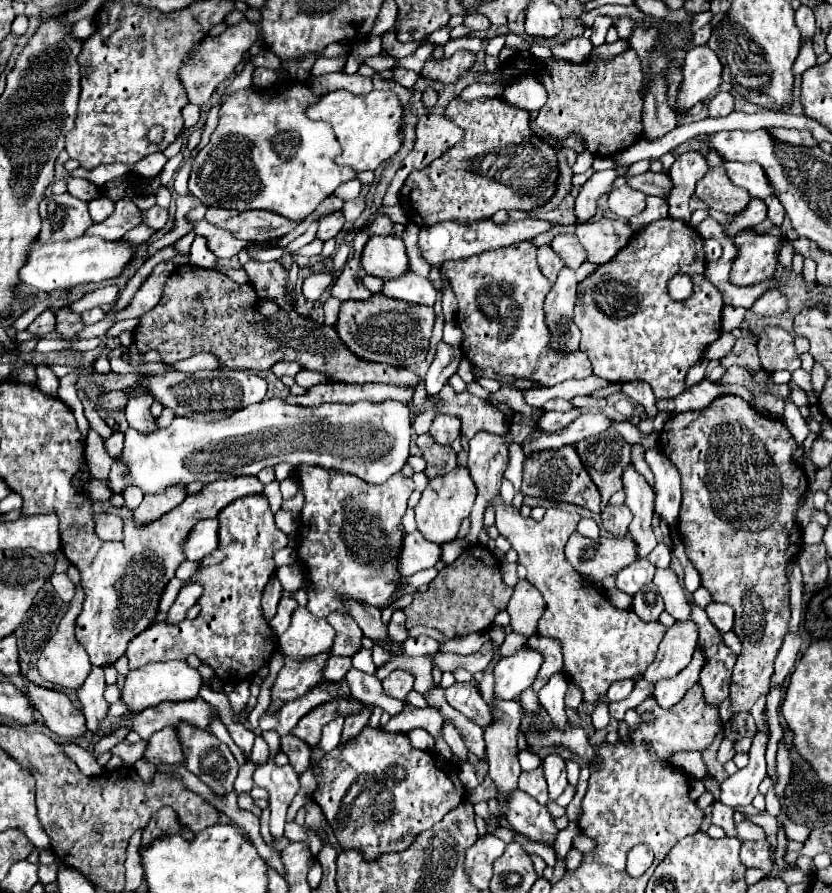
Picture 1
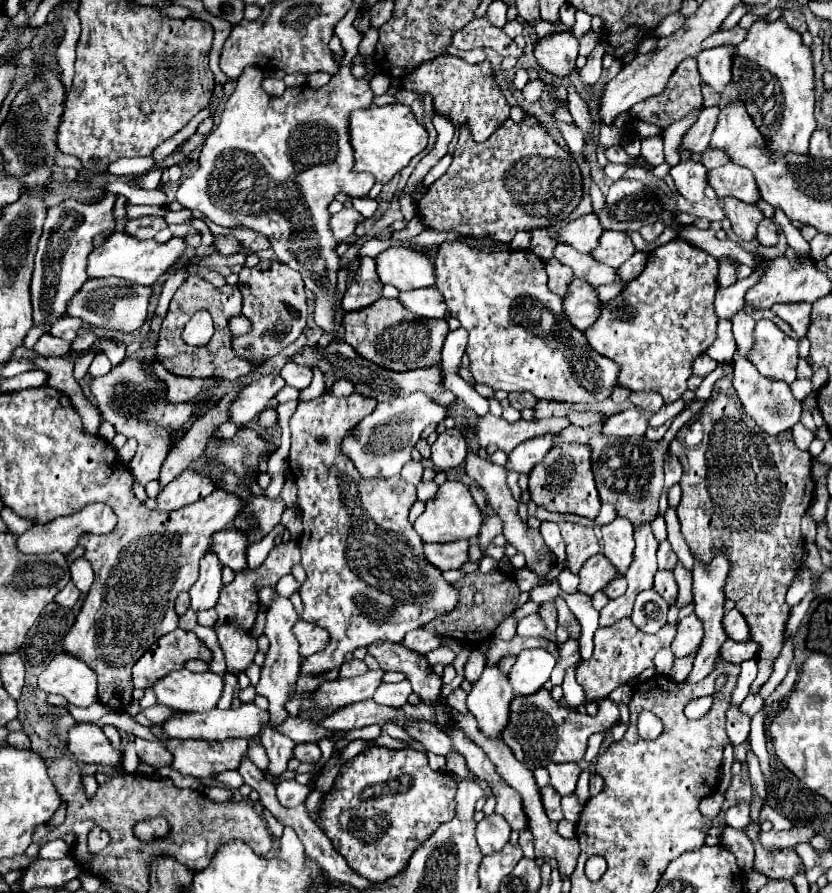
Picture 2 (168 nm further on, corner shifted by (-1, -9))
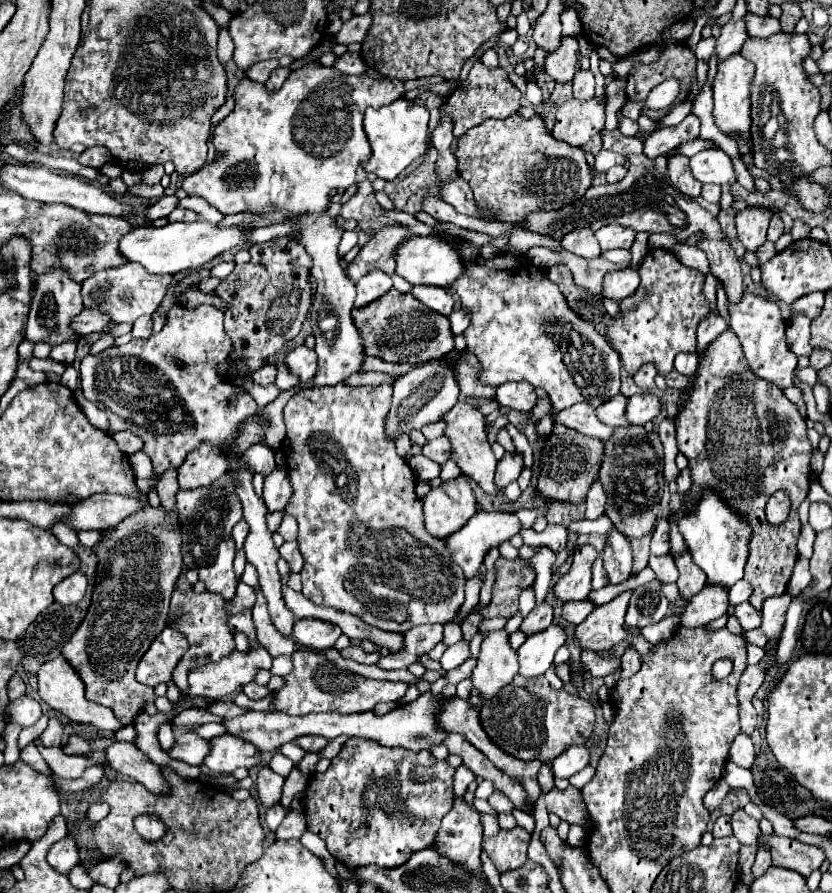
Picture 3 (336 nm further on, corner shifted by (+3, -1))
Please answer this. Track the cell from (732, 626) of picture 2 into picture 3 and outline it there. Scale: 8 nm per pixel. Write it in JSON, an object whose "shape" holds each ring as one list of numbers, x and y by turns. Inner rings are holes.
{"shape":[[740,603,734,607,734,617,740,621,744,631,760,627,760,611,756,611,750,603]]}

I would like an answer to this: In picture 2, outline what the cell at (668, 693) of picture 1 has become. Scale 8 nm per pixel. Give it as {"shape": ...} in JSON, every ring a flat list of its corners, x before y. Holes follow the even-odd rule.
{"shape":[[718,555,714,557,710,563,700,563,700,559,694,561,694,613,700,617,700,621,704,623,704,639,702,639,702,645,700,645,700,653,696,655,696,661,694,661,694,667,688,675,688,683,698,683,702,681,706,675,712,673,714,669,714,659,724,643,724,639,728,639,726,631,724,631,724,625,722,625,722,619,724,619,724,587,726,587,726,579,728,579,728,573,730,573,730,559,726,555]]}

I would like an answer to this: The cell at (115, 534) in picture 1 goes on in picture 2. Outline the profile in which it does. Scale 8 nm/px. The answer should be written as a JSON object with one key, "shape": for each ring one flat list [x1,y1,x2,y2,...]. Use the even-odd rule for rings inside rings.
{"shape":[[92,503,92,505,86,505,84,509,80,509,76,515,60,517,60,519,54,519,52,523,36,525,30,531,26,531,24,535,18,535,18,549,22,553,52,553,52,551,60,551,60,553,66,555,78,545,80,535,84,535,84,533,106,535,114,527,116,527,116,513,112,511,112,507,108,507,104,503]]}

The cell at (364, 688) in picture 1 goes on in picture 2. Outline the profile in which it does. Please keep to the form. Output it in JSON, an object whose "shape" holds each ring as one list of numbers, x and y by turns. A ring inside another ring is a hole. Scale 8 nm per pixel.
{"shape":[[412,723,406,727,406,731,418,739,420,743,424,743,424,747,434,753,434,755,442,755,446,757,448,753,456,751,456,747,452,747,452,741,448,739,448,735,444,735,444,731,436,729,430,723]]}

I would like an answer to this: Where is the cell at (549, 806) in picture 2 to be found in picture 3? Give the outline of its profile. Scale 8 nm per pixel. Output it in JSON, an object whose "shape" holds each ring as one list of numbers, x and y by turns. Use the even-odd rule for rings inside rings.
{"shape":[[568,787,564,791,558,791,558,789,548,791,546,793,546,809,548,809,548,813,554,813,568,823,584,825,588,819,586,811,584,811,582,793,574,787]]}

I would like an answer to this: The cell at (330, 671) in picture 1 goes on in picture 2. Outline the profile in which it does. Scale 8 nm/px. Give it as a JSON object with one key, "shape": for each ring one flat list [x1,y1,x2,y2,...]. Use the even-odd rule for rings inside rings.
{"shape":[[352,659,352,661,348,661,348,663,342,663,342,669,340,669,340,677,344,679,344,677,356,677,356,675,362,675,362,673,366,673,368,671,368,667,366,667,366,663,362,661,362,659]]}

